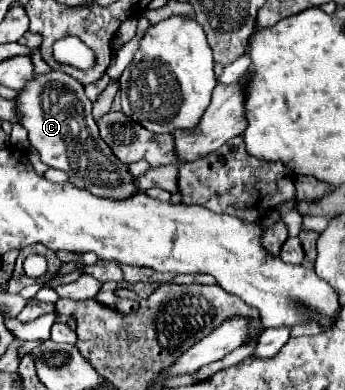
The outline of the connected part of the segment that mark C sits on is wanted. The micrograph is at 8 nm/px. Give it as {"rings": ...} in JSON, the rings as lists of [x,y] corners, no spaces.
{"rings":[[[64,72],[34,74],[32,82],[28,82],[16,96],[16,114],[20,124],[28,130],[32,148],[40,152],[42,162],[64,170],[74,186],[86,188],[94,196],[116,200],[128,198],[136,192],[128,166],[122,164],[100,140],[98,126],[92,118],[92,104],[84,94],[84,86],[72,76]]]}

